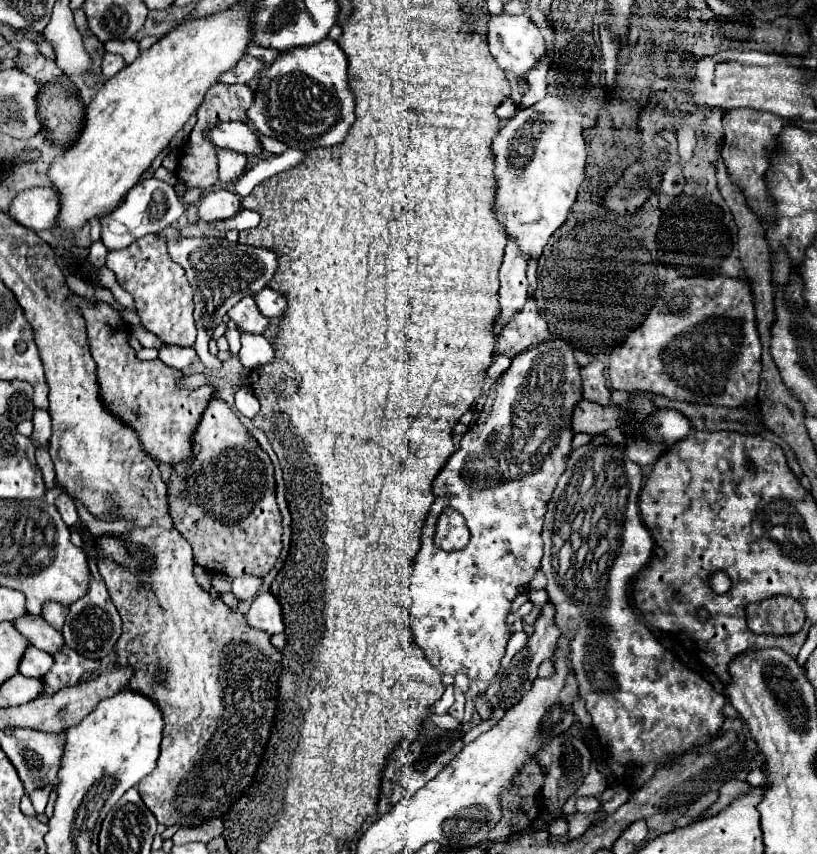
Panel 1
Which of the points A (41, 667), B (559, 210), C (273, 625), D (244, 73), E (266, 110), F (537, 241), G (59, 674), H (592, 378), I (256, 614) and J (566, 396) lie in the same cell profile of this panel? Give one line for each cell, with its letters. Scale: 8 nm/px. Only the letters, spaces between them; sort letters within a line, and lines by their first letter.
A
B F
C I
D
E
G
H
J

